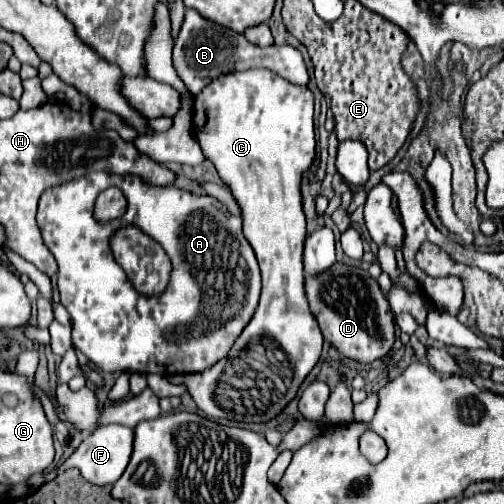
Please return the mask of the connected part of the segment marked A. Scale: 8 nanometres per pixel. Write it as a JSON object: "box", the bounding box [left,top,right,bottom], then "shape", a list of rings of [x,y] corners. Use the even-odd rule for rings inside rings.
{"box":[38,171,260,373],"shape":[[[96,171],[78,181],[68,181],[64,185],[56,185],[46,189],[40,197],[38,205],[38,227],[42,231],[44,243],[52,249],[58,261],[58,291],[60,303],[68,309],[72,317],[72,343],[78,351],[82,351],[98,369],[106,373],[200,373],[220,359],[224,359],[244,327],[250,323],[260,297],[260,269],[254,257],[254,251],[246,237],[242,235],[242,221],[236,215],[222,211],[216,205],[216,199],[210,195],[196,195],[174,185],[170,187],[154,187],[138,179],[136,175],[116,175]],[[108,185],[118,187],[128,199],[126,213],[110,223],[98,223],[92,215],[94,201],[100,191],[108,189]],[[124,225],[136,225],[146,235],[162,245],[172,261],[170,285],[162,295],[146,297],[138,293],[124,269],[116,263],[110,237]]]}

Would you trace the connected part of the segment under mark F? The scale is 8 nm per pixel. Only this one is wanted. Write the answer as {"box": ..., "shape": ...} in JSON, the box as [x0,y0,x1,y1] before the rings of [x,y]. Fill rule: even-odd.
{"box":[57,425,134,485],"shape":[[[102,425],[80,443],[80,447],[59,467],[57,476],[71,467],[78,467],[82,471],[82,477],[86,481],[94,483],[94,485],[114,483],[124,473],[124,469],[126,469],[126,465],[130,461],[132,441],[134,441],[134,429],[132,427],[126,427],[126,425]]]}

